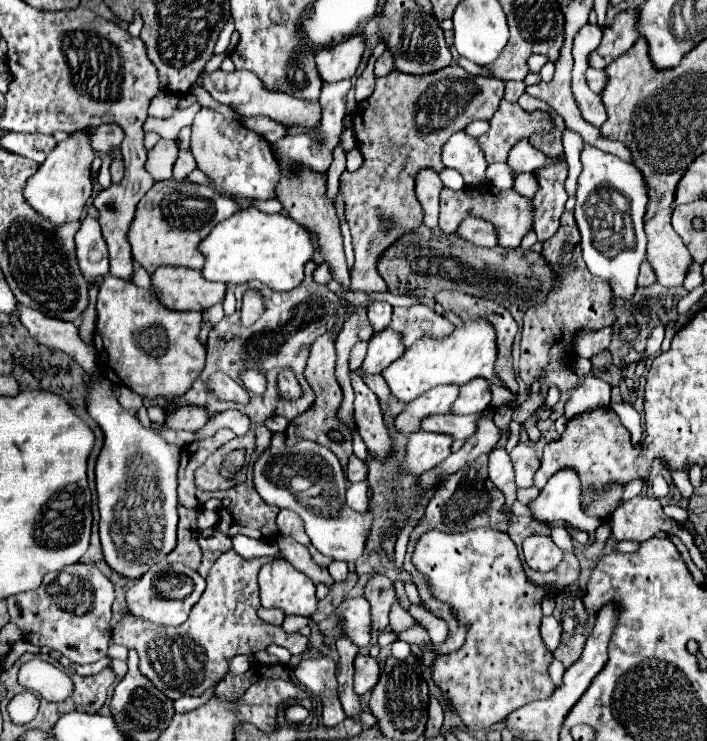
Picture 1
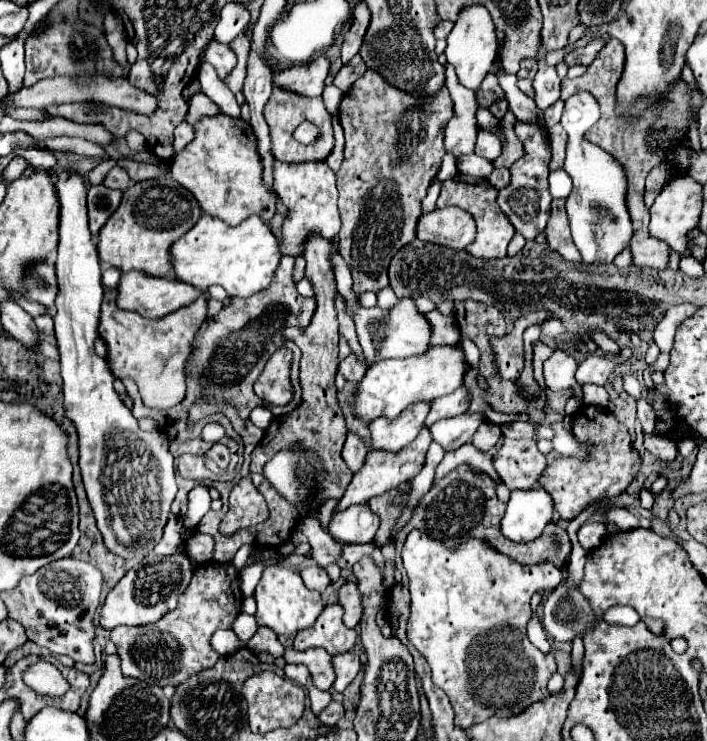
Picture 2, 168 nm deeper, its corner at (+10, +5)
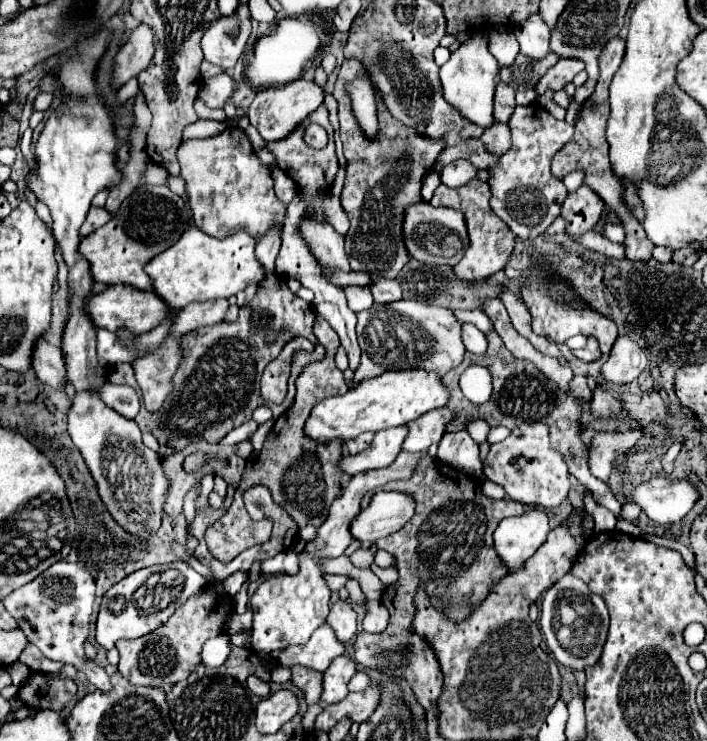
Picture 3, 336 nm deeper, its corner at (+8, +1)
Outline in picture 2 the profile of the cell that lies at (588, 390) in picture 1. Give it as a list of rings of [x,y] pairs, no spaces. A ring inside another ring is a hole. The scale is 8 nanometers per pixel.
[[[625,347],[621,349],[621,353],[617,357],[599,357],[599,355],[589,355],[577,369],[577,383],[593,383],[593,385],[605,385],[611,375],[613,369],[617,369],[619,365],[623,365],[627,359],[631,357],[631,349]]]

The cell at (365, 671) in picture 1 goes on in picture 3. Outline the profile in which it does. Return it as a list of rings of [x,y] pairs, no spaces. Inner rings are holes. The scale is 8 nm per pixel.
[[[341,655],[341,657],[333,659],[329,669],[325,671],[321,701],[327,703],[327,705],[343,701],[349,693],[347,683],[355,673],[357,673],[357,663],[353,659],[349,659],[347,655]]]

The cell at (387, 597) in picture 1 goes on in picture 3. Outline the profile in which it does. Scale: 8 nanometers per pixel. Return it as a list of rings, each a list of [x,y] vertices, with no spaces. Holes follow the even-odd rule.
[[[335,601],[331,605],[331,613],[327,617],[327,623],[333,627],[339,641],[347,643],[357,633],[357,613],[347,601]]]

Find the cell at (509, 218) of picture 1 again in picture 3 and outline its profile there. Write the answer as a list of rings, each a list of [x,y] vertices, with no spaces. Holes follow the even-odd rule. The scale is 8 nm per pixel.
[[[471,179],[469,183],[457,187],[457,189],[451,189],[447,185],[439,185],[435,189],[433,199],[431,199],[433,207],[451,207],[451,209],[457,209],[465,215],[471,245],[469,245],[467,253],[463,255],[463,259],[459,261],[459,265],[453,267],[455,275],[459,279],[465,279],[465,281],[485,279],[487,275],[493,275],[499,269],[503,269],[509,255],[513,253],[513,247],[515,247],[515,233],[491,211],[489,197],[491,197],[489,185],[479,181],[479,179]]]

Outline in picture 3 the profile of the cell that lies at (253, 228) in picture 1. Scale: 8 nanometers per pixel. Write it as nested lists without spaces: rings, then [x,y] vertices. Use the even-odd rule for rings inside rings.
[[[193,225],[173,247],[147,263],[147,275],[153,279],[153,291],[159,293],[171,309],[181,309],[193,301],[227,299],[263,281],[265,269],[255,259],[255,245],[257,241],[247,231],[237,231],[227,239],[215,239]]]

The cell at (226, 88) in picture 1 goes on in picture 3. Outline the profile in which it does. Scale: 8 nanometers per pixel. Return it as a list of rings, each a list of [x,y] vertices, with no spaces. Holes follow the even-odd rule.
[[[241,3],[241,9],[235,15],[221,17],[219,21],[211,23],[211,27],[201,39],[204,59],[221,67],[223,71],[233,69],[251,33],[249,19],[251,15],[247,3]]]

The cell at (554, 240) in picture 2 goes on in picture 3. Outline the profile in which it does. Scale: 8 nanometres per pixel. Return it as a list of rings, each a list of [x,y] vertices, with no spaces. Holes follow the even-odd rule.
[[[579,187],[575,193],[569,193],[561,205],[561,217],[567,221],[565,233],[569,237],[579,237],[591,231],[603,209],[603,201],[589,187]]]

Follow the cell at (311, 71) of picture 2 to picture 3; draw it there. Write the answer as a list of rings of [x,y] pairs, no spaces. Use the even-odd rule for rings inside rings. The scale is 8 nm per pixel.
[[[301,77],[301,79],[295,79],[293,83],[283,85],[283,87],[261,89],[249,107],[247,117],[249,117],[251,125],[257,127],[261,137],[269,143],[269,141],[287,137],[301,119],[305,119],[309,113],[313,113],[323,103],[323,99],[325,99],[323,89],[315,81],[307,81]]]

